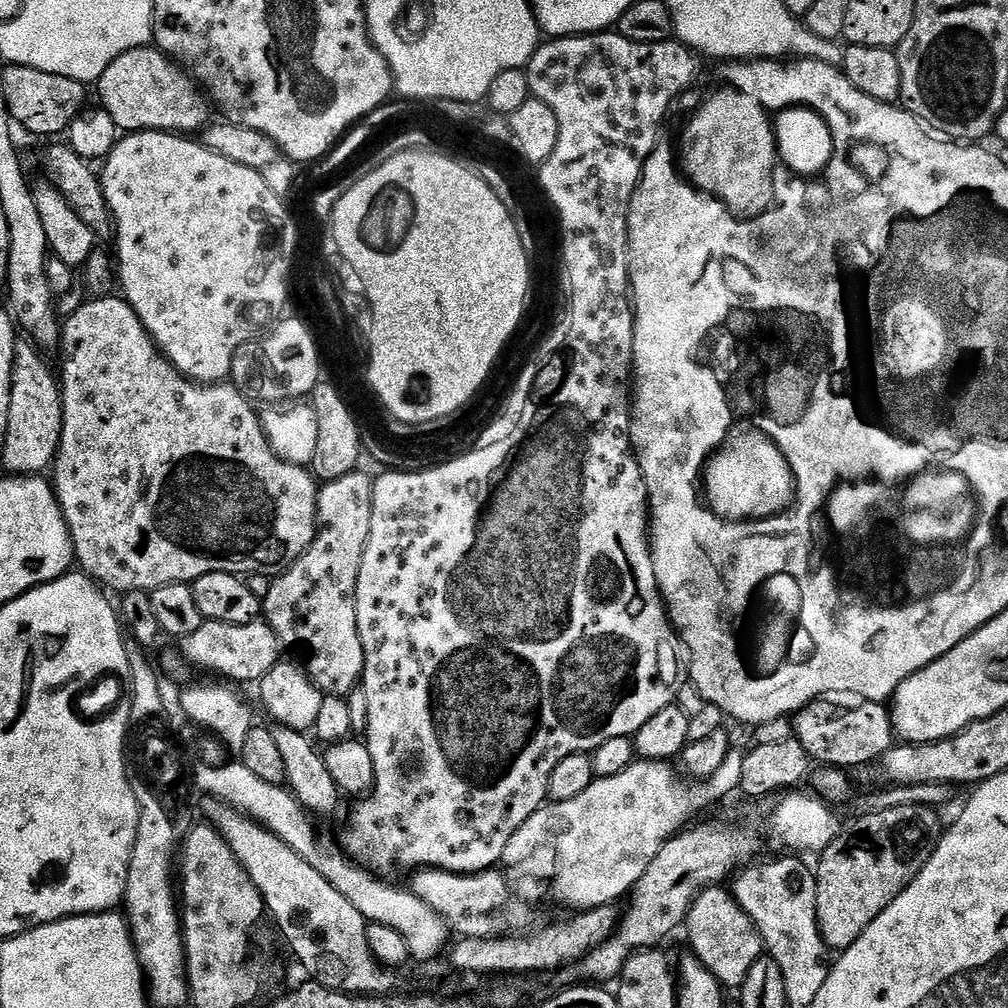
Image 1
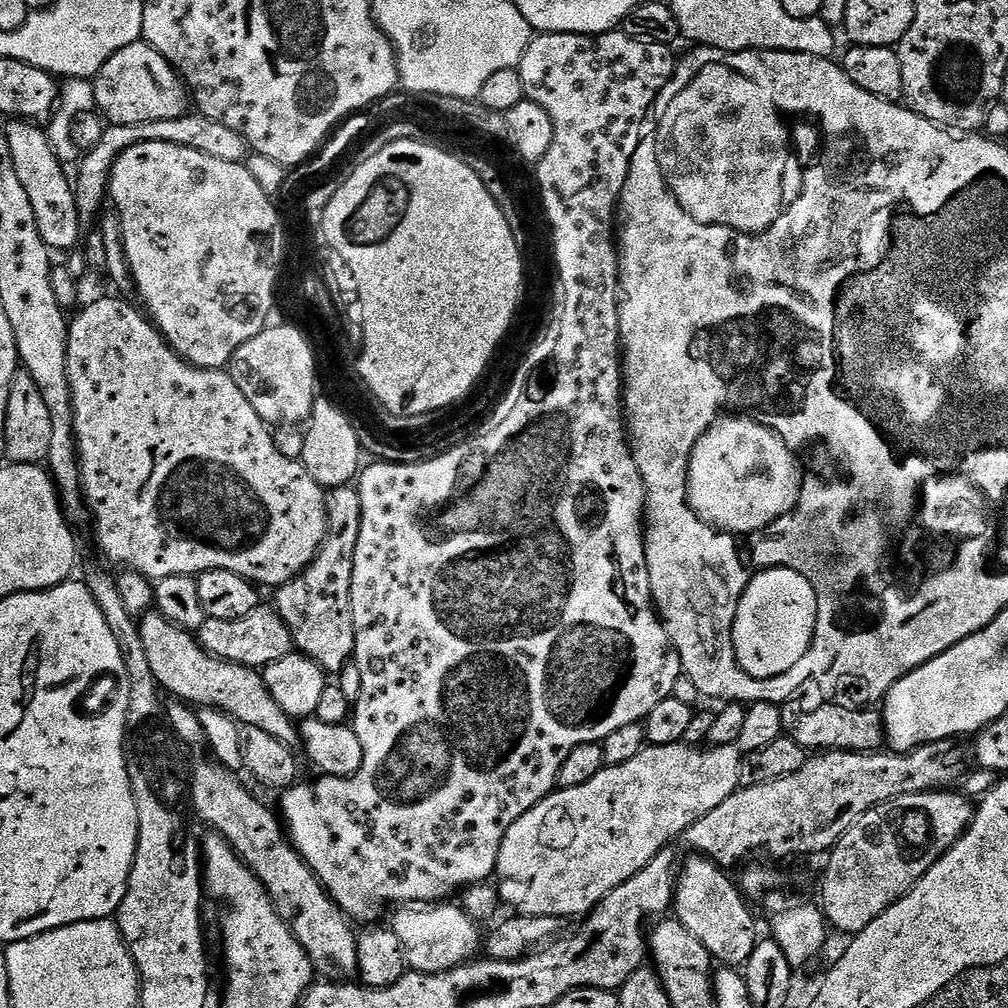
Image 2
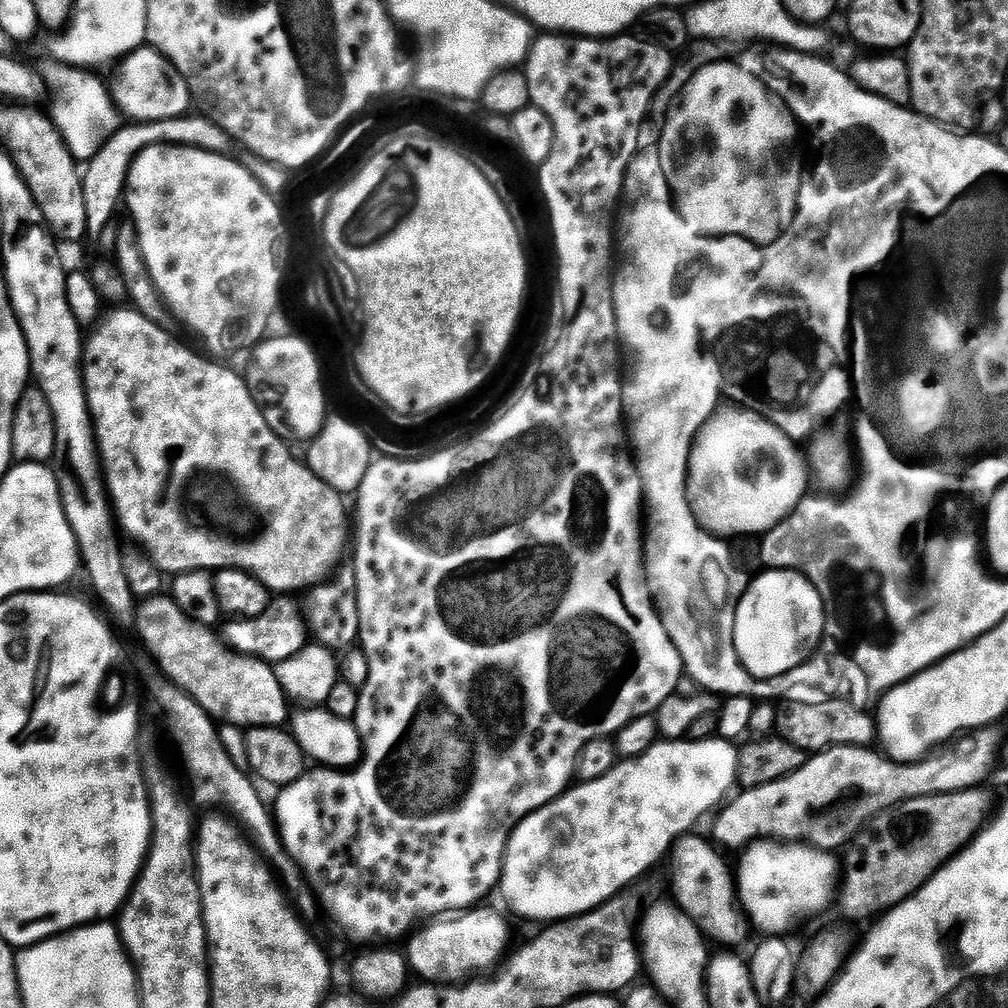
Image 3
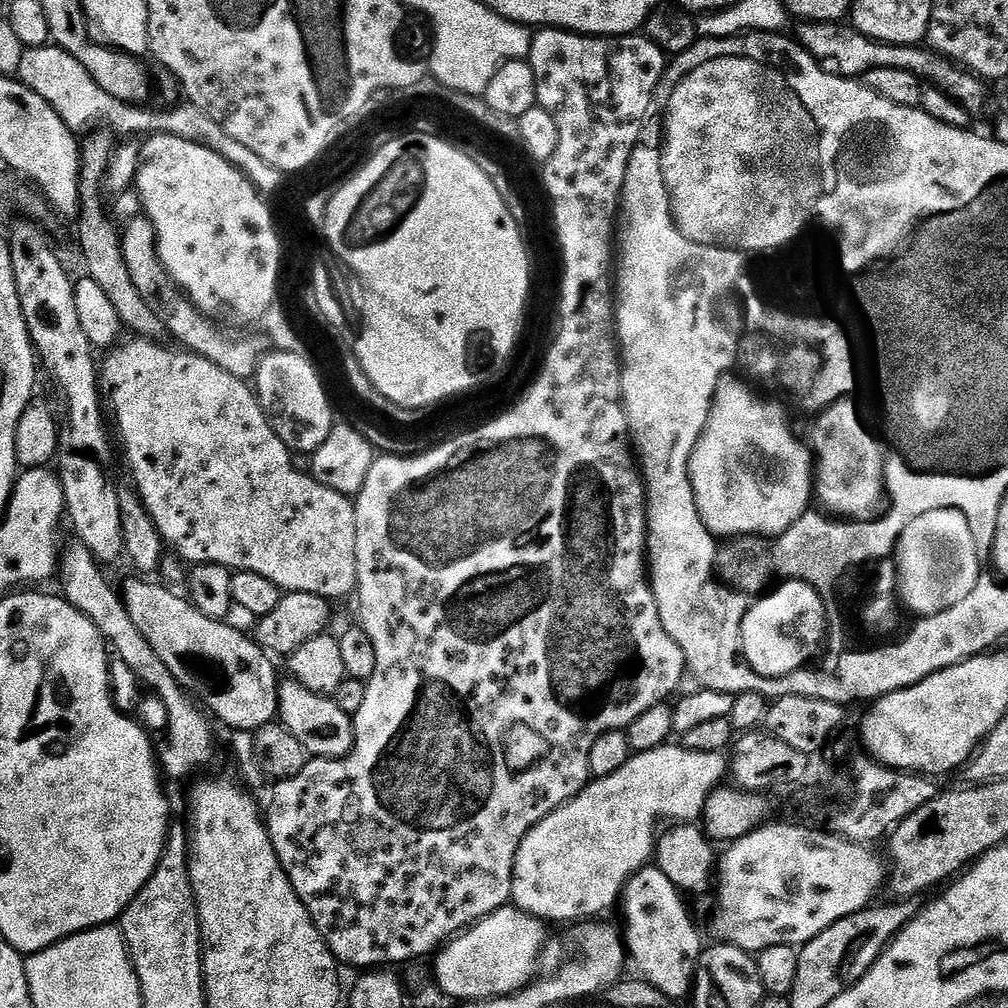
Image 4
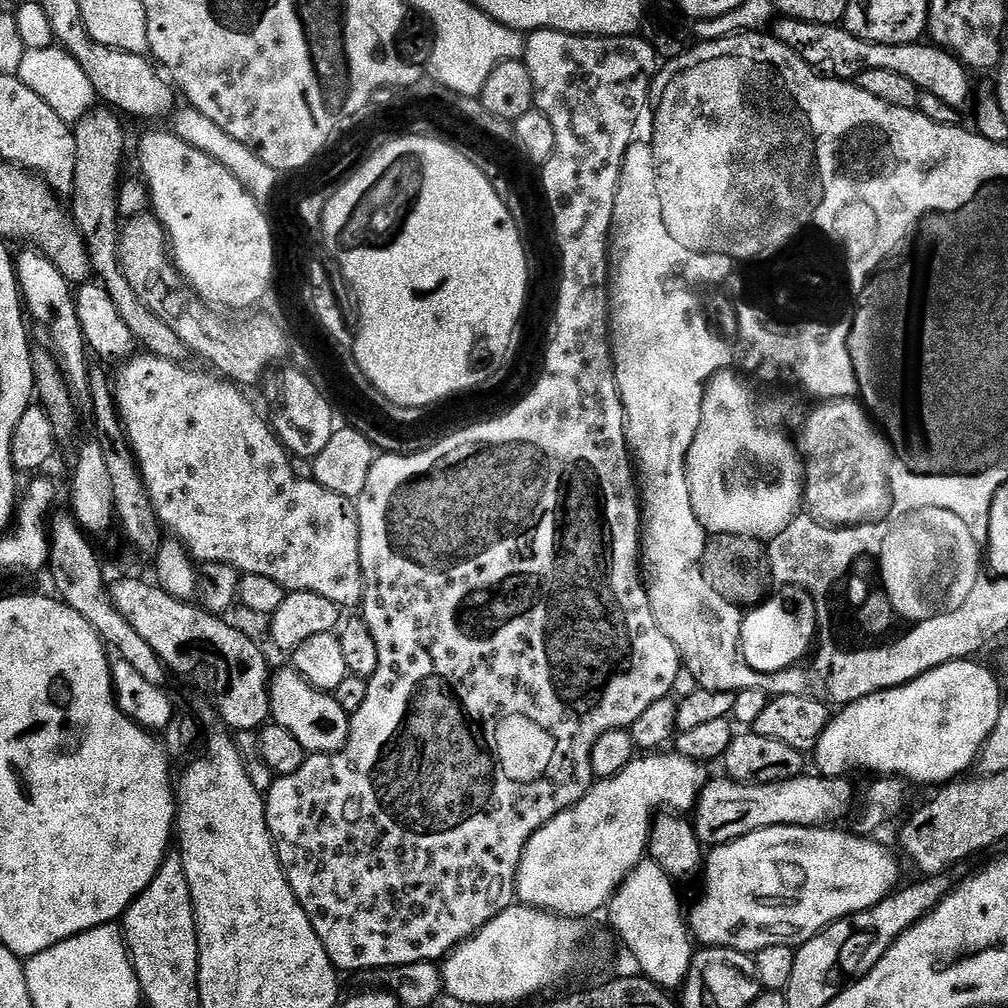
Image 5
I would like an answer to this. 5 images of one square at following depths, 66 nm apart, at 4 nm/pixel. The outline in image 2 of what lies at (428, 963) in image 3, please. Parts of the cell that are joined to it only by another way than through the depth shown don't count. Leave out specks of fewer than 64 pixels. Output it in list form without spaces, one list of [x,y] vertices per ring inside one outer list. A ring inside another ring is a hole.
[[[441,902],[435,906],[404,906],[397,912],[400,913],[390,921],[390,927],[402,942],[404,958],[411,971],[425,972],[427,976],[450,972],[459,969],[459,964],[467,965],[479,948],[481,951],[482,936],[480,940],[480,928],[476,925],[479,923],[463,907]]]

